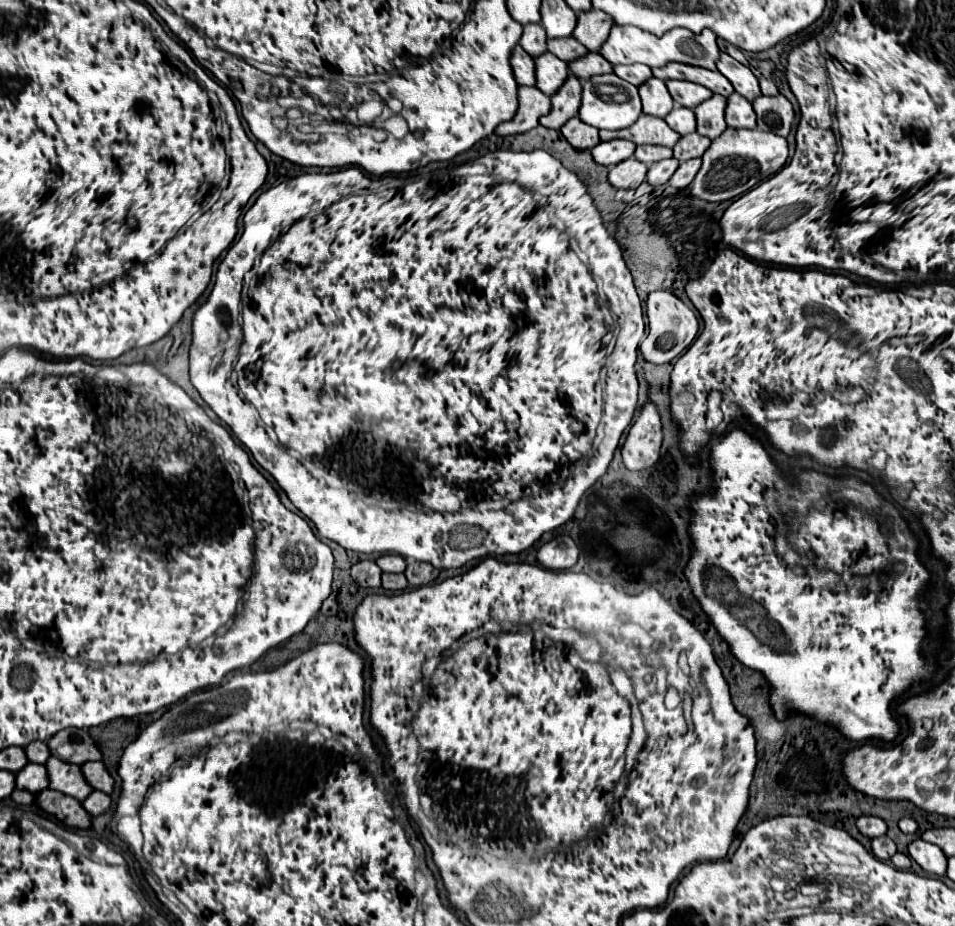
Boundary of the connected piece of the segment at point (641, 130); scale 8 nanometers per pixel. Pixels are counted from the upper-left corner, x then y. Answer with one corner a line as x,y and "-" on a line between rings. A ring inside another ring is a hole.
641,115
631,127
619,129
619,131
599,131
601,141
611,141
611,139
627,139
635,145
663,145
663,147
673,147
679,141
679,135
671,131
671,127
665,125
663,119
651,117
651,115

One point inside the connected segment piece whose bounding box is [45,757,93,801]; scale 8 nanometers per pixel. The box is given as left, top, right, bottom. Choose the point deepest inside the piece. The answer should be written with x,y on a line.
65,777

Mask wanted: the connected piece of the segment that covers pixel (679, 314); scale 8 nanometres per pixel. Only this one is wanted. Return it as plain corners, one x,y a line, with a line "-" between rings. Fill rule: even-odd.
653,291
647,297
647,315
649,315
649,335
641,343
641,353
649,363
667,363
673,357
681,355
695,339
699,331
699,321
695,313
673,293

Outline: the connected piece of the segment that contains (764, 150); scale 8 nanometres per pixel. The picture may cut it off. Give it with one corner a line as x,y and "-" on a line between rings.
727,127
703,155
703,165
691,183
691,195
703,201
727,201
741,197
761,181
775,175
789,157
787,141
779,135
759,129
731,129

